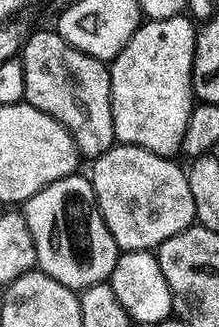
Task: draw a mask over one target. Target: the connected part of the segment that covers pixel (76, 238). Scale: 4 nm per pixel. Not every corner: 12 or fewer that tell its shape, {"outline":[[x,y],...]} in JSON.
{"outline":[[86,176],[23,209],[38,268],[76,291],[120,255]]}

